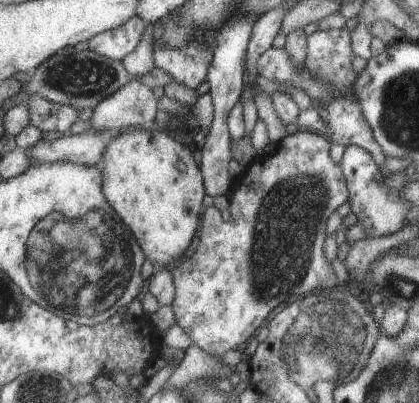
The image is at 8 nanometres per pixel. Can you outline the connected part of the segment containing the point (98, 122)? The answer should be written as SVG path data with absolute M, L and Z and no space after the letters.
M132 79L92 109L88 131L148 125L155 121L157 102L150 88Z

